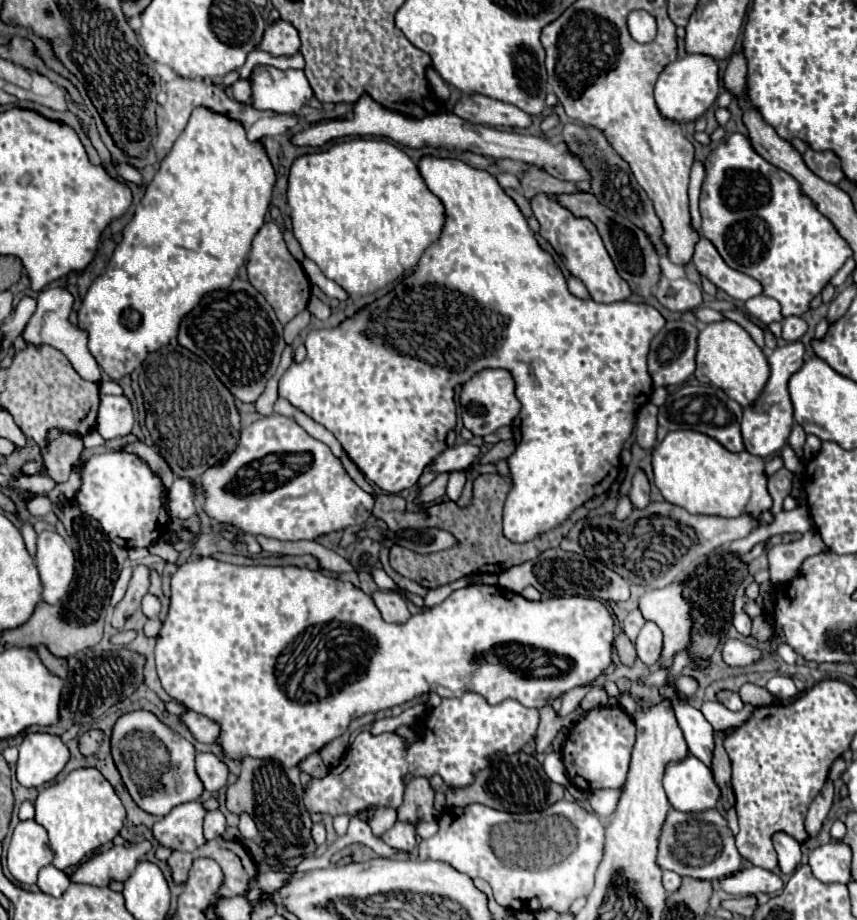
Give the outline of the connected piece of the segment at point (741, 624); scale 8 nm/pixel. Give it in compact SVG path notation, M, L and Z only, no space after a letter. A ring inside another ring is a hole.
M736 613L736 615L734 615L734 619L732 619L732 623L734 623L734 627L738 629L738 633L740 633L740 635L744 635L744 637L748 637L748 635L750 635L752 619L750 619L746 613Z

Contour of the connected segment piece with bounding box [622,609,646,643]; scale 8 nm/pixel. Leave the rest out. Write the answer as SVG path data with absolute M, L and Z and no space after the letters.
M634 609L634 611L630 611L630 613L626 615L626 619L622 621L622 631L626 633L626 637L628 637L632 643L636 643L636 637L638 637L638 633L640 633L640 629L642 629L644 623L646 623L646 621L644 621L644 617L640 615L640 611Z

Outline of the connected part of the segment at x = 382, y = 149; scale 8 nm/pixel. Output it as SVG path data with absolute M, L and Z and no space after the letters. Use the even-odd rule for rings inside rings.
M356 137L334 143L328 151L300 155L290 167L286 195L292 233L304 255L350 295L374 293L412 271L422 251L438 239L444 225L444 207L426 187L416 163L402 149L384 139Z

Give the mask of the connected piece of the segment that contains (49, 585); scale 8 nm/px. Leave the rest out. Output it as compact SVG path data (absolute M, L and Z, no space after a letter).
M44 531L38 535L36 545L36 565L44 585L42 601L60 601L75 575L75 557L70 545L56 533Z

